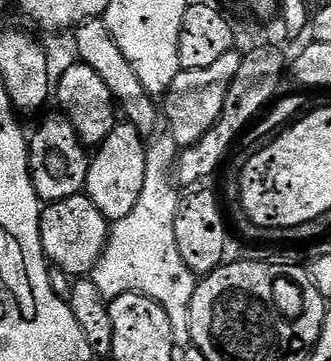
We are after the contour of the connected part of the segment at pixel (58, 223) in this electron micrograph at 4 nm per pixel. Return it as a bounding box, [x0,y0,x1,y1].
[39,193,109,277]

